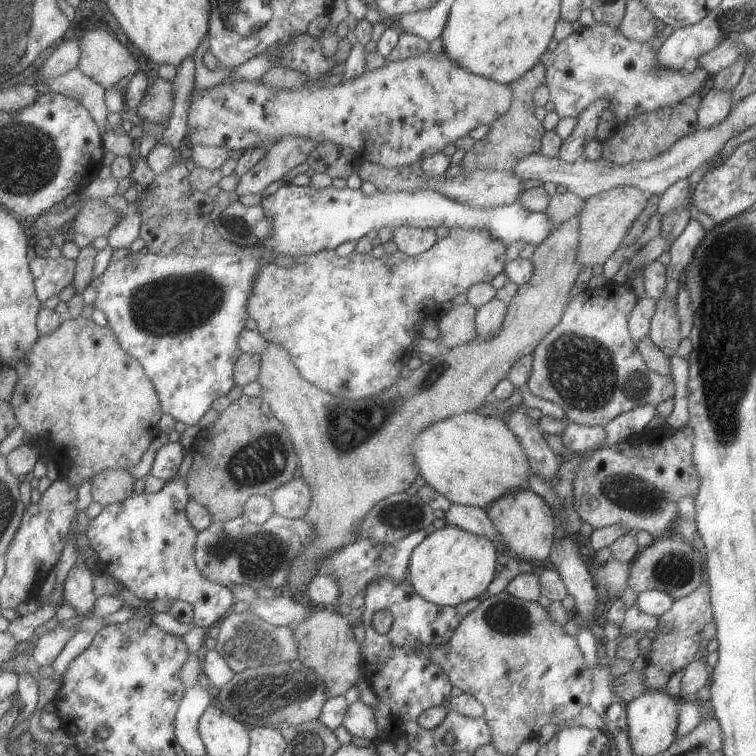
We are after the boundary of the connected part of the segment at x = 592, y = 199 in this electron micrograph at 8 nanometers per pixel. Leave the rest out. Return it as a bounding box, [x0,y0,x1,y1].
[576,185,647,268]

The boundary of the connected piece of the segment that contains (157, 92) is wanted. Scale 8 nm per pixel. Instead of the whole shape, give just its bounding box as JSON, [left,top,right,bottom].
[138,77,174,131]

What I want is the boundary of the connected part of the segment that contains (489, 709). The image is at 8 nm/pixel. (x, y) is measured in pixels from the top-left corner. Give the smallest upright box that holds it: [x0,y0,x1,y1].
[417,591,592,755]

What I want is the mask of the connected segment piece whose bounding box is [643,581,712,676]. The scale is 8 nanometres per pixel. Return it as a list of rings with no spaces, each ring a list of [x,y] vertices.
[[[702,582],[687,596],[674,600],[671,608],[658,616],[658,621],[658,633],[651,639],[650,651],[643,656],[646,665],[655,664],[659,670],[671,676],[691,661],[704,659],[705,648],[699,645],[701,638],[698,633],[705,624],[712,621],[708,583]]]

